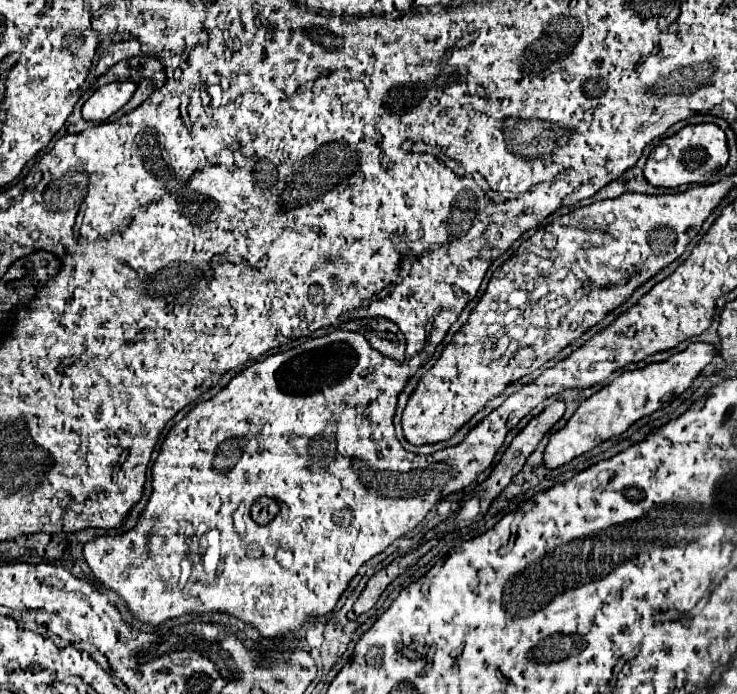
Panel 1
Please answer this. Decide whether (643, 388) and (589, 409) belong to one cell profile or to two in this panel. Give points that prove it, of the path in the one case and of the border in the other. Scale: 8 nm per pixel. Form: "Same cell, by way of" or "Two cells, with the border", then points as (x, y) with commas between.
Same cell, by way of (632, 390)

